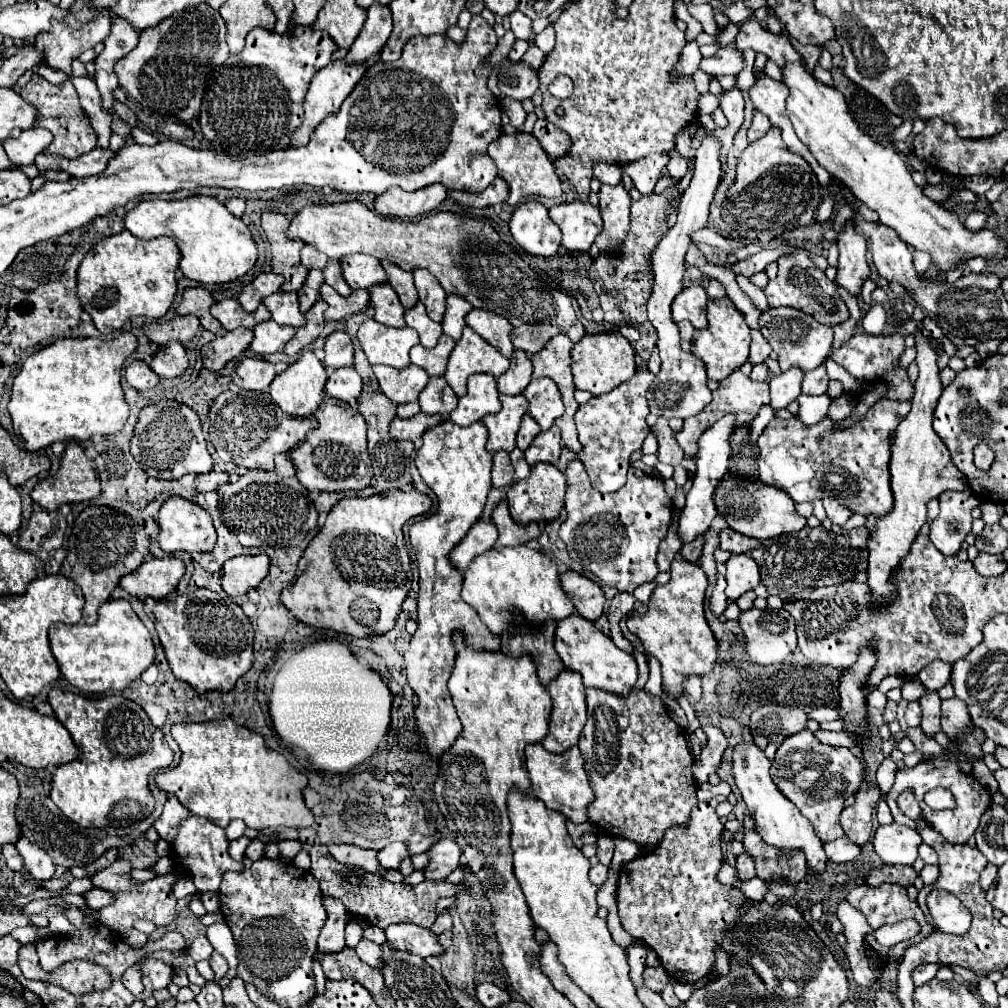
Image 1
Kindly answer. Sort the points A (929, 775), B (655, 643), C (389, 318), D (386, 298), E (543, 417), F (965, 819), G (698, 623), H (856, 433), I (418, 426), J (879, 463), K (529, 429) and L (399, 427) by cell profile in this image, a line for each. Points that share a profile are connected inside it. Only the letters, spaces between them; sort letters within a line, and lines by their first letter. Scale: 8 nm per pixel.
A F
B G
C D
E
H J
I L
K

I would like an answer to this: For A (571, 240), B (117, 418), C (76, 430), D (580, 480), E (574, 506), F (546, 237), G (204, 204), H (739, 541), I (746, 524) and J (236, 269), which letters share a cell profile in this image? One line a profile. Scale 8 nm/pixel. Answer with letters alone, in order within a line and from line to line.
A
B C
D E
F
G J
H
I

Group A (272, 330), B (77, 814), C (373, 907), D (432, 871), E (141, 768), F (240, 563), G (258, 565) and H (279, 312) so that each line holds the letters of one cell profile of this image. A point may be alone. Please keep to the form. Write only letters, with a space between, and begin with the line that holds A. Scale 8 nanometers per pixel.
A
B E
C
D
F G
H

